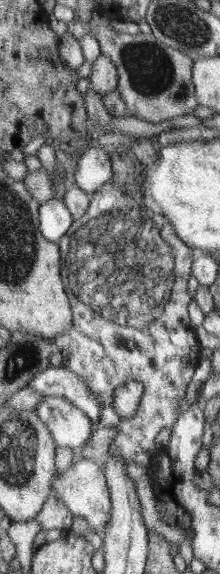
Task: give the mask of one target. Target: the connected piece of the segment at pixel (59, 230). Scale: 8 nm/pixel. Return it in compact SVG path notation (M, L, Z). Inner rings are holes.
M56 198L47 200L41 206L42 235L58 243L72 226L73 218L65 203Z

